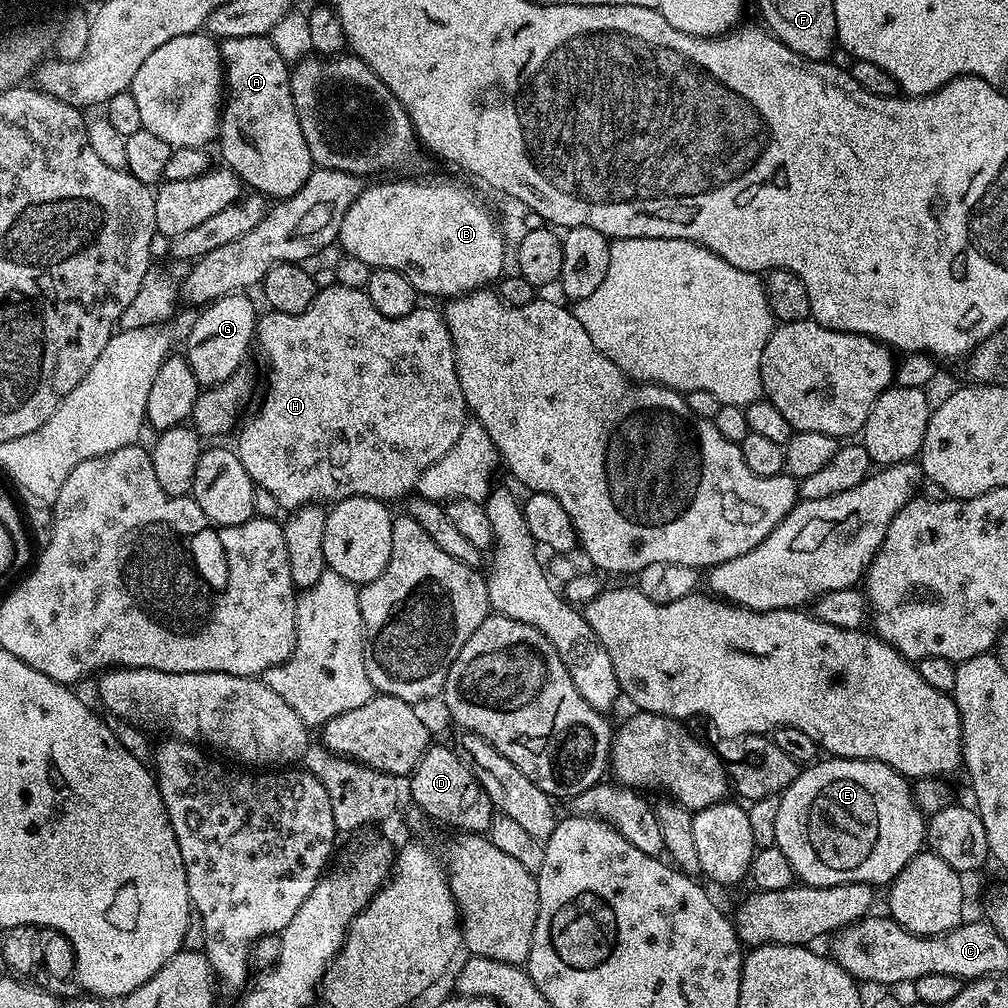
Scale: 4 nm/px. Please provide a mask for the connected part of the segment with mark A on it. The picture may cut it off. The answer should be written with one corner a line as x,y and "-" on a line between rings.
268,36
220,40
226,99
220,113
218,145
225,165
253,193
265,198
292,196
310,178
313,170
310,146
298,126
298,110
290,90
289,61
274,50

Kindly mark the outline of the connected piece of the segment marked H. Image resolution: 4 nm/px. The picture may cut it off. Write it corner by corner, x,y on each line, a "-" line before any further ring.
335,284
332,288
321,288
316,293
314,302
302,314
282,314
281,312
265,311
257,319
254,329
254,344
264,355
268,363
268,389
264,392
264,401
260,409
245,422
239,425
235,433
236,444
234,451
236,457
246,466
246,474
250,474
252,483
262,490
270,490
274,498
278,498
281,509
295,510
303,504
315,504
317,502
335,502
345,500
351,496
369,496
375,500
393,502
401,496
407,497
413,491
418,478
438,458
458,442
458,434
462,434
465,424
469,423
470,413
468,404
462,394
462,386
456,369
456,355
452,345
452,335
443,315
432,308
417,306
410,314
402,318
386,318
386,314
378,314
374,310
374,302
370,302
367,291
359,288
344,288
341,284

